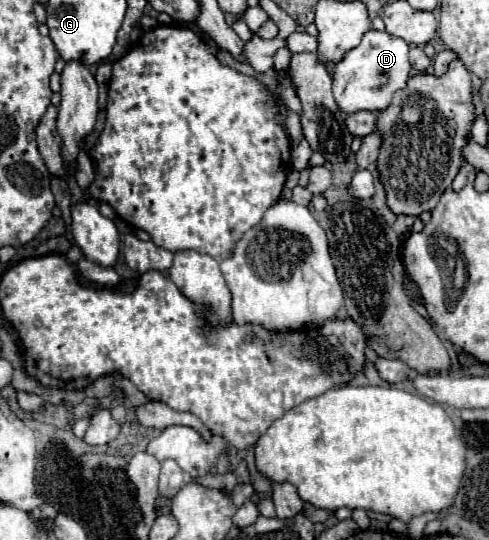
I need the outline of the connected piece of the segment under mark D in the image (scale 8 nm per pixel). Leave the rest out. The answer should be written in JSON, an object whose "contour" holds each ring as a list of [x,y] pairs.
{"contour":[[[369,29],[361,43],[351,49],[335,67],[333,79],[333,93],[335,101],[341,111],[355,113],[355,111],[383,111],[391,103],[391,95],[397,89],[403,89],[409,79],[409,45],[401,37],[391,37],[387,31]]]}

